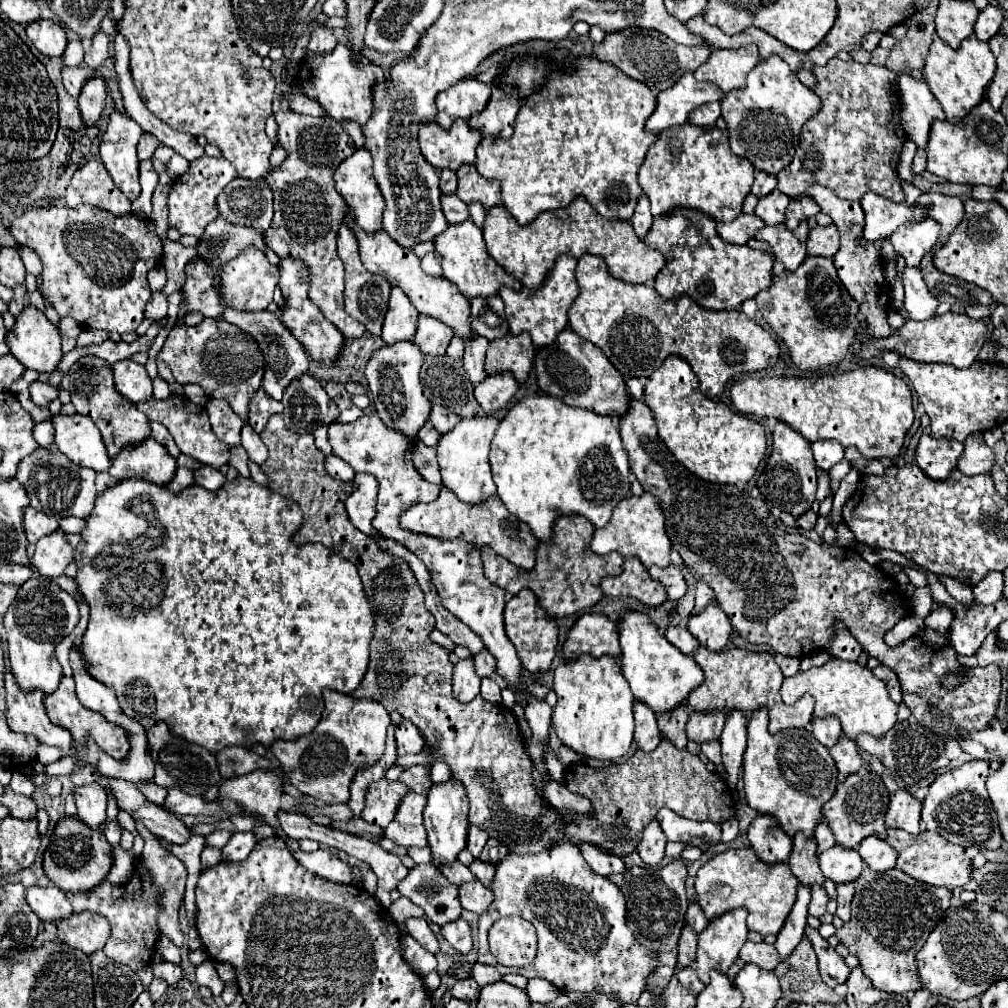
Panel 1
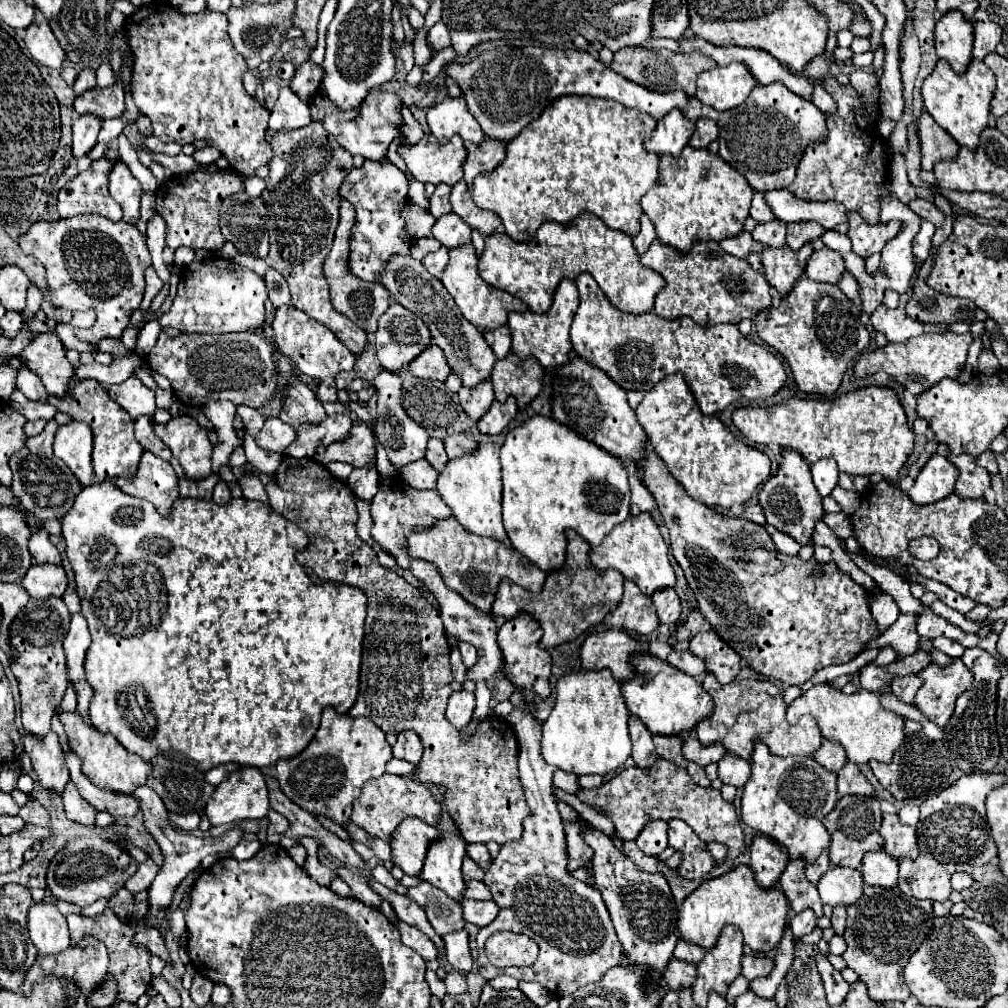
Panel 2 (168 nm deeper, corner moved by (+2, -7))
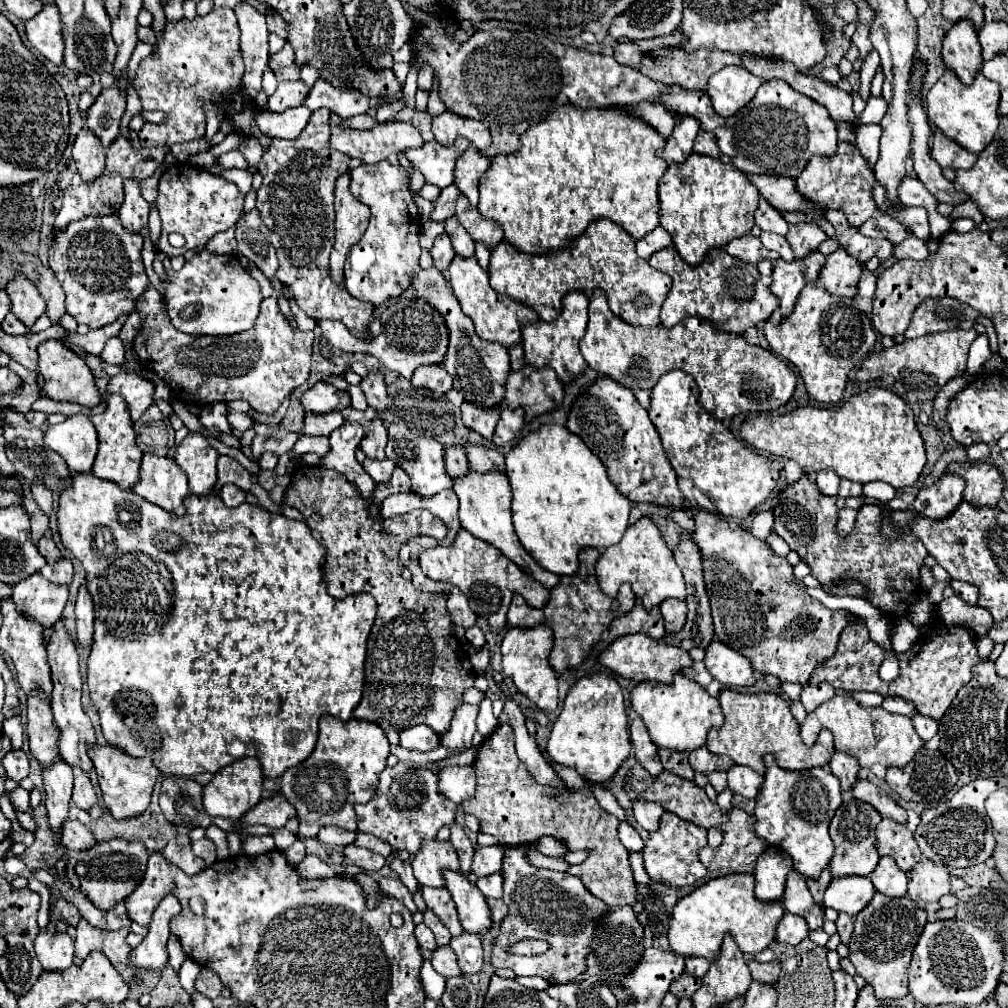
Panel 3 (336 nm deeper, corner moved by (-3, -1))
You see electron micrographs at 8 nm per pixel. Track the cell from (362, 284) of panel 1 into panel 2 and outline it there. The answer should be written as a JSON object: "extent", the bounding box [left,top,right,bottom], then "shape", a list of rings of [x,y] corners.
{"extent":[323,200,389,332],"shape":[[[341,200],[341,208],[339,208],[339,226],[335,230],[335,242],[333,248],[323,264],[323,276],[327,278],[329,290],[331,290],[331,304],[335,306],[337,312],[343,312],[345,316],[349,316],[359,328],[367,330],[367,332],[375,332],[377,330],[377,320],[379,316],[387,310],[387,296],[389,292],[381,286],[381,284],[367,284],[363,280],[355,280],[351,276],[351,272],[347,272],[347,256],[349,256],[349,238],[351,238],[351,228],[355,222],[355,208],[351,206],[351,202]]]}

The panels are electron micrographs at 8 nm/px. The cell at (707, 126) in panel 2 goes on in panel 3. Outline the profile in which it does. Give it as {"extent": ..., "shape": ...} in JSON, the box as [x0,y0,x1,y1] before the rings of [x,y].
{"extent":[694,130,720,158],"shape":[[[700,130],[700,134],[696,136],[696,142],[694,142],[694,152],[718,158],[720,150],[718,150],[718,144],[716,144],[716,136],[712,132]]]}

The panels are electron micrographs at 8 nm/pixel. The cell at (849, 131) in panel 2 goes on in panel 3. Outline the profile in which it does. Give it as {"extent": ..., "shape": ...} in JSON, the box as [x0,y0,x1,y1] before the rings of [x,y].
{"extent":[796,142,876,226],"shape":[[[838,142],[838,150],[832,156],[814,154],[806,164],[804,172],[796,178],[796,188],[808,200],[816,204],[824,204],[828,210],[842,210],[846,212],[852,226],[862,226],[868,218],[876,212],[876,202],[872,202],[872,186],[874,186],[874,172],[866,158],[860,154],[858,146],[850,142]]]}

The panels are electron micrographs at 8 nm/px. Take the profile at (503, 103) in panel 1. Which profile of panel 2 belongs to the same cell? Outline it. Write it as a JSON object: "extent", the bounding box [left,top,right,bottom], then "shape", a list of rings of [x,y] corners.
{"extent":[463,140,505,190],"shape":[[[483,140],[479,148],[473,144],[465,144],[467,148],[467,158],[463,162],[463,180],[467,188],[471,190],[475,176],[493,172],[495,166],[505,158],[505,144],[499,144],[497,140]]]}

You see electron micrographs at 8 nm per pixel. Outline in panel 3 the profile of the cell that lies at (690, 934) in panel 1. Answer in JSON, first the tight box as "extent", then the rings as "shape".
{"extent":[670,974,700,998],"shape":[[[684,974],[680,976],[676,982],[672,982],[670,986],[670,992],[676,996],[676,998],[690,998],[696,990],[700,988],[700,978],[692,978],[692,974]]]}

